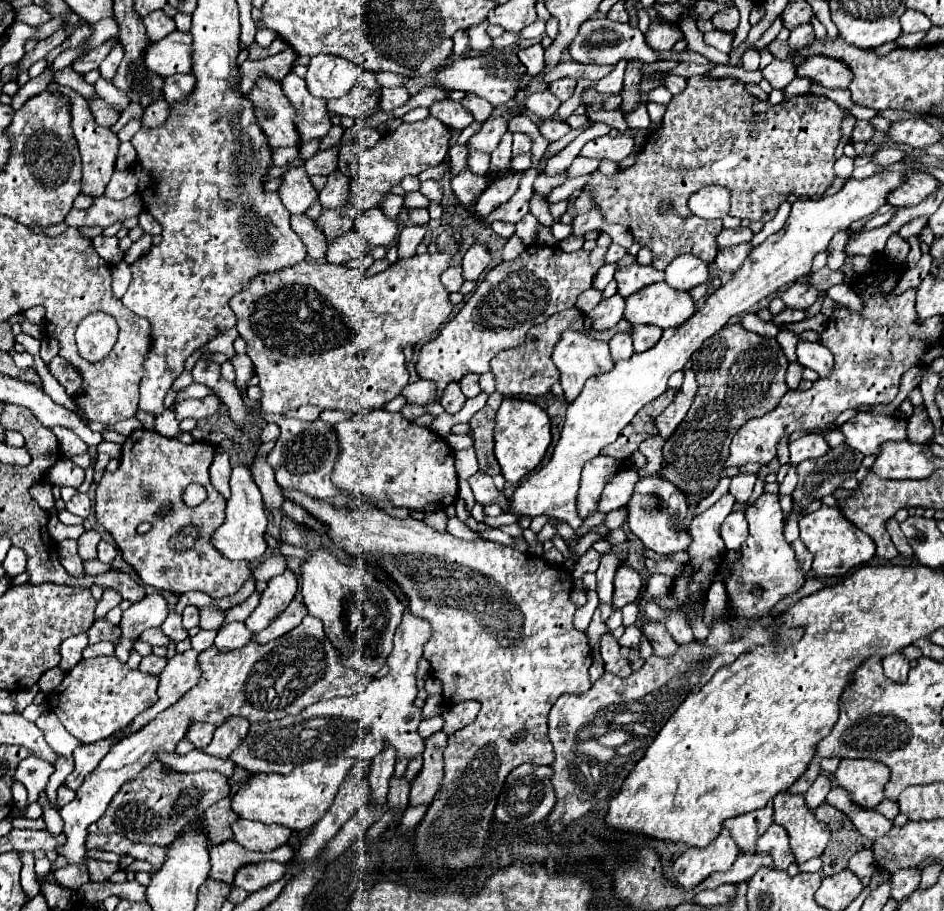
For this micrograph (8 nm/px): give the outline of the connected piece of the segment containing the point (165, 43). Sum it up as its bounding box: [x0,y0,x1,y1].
[144,31,192,77]

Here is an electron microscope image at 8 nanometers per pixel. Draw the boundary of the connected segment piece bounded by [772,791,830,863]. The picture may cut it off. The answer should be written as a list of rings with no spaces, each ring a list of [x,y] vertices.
[[[778,793],[774,797],[774,823],[782,825],[790,837],[790,849],[798,863],[820,857],[830,839],[826,823],[818,821],[806,807],[802,795]]]

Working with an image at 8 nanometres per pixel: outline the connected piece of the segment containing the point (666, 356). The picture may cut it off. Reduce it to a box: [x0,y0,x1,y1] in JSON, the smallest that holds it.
[504,163,912,529]

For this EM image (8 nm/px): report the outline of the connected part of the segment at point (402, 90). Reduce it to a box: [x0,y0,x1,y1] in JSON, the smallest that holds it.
[380,87,408,111]

